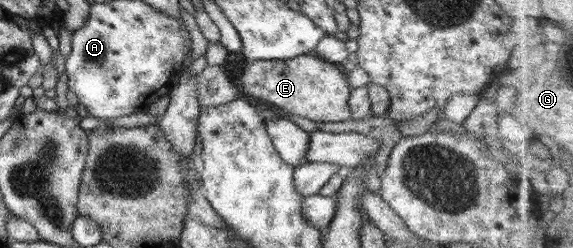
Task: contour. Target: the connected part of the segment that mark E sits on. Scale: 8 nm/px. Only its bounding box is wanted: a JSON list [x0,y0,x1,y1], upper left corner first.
[235,53,351,123]

